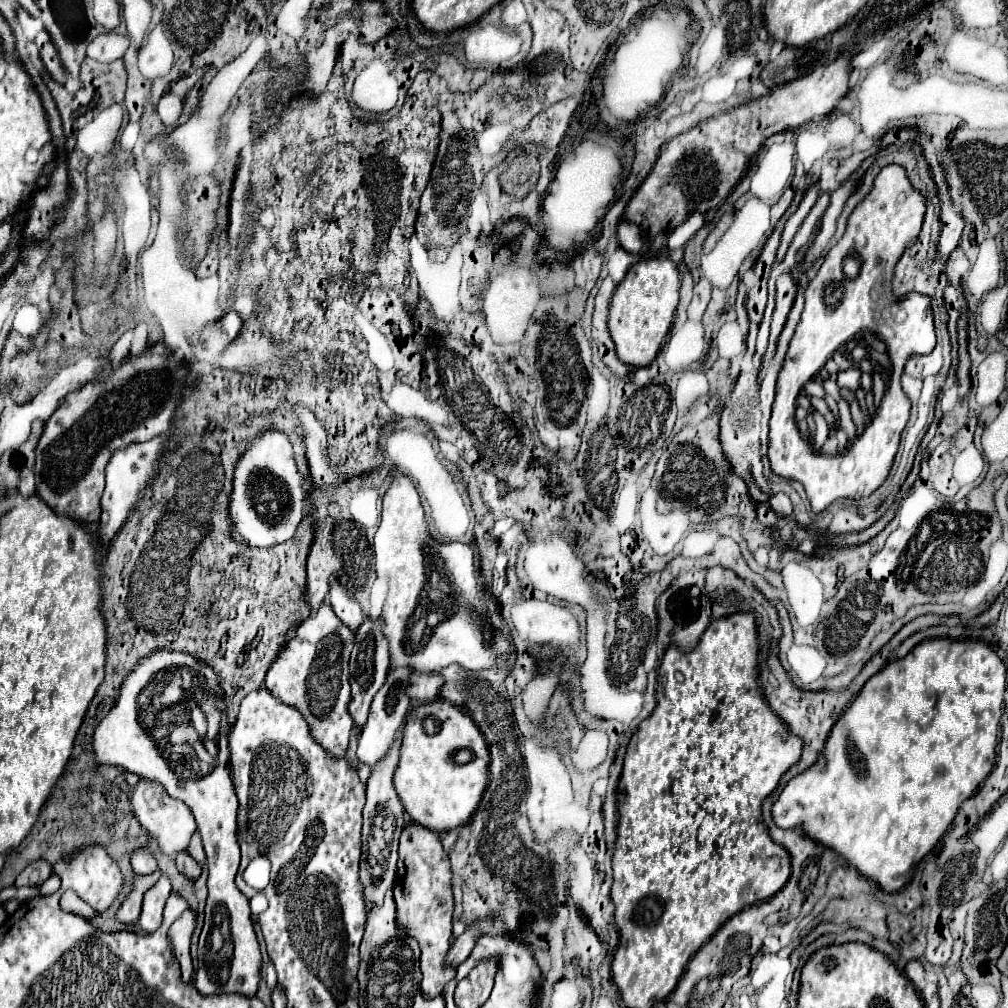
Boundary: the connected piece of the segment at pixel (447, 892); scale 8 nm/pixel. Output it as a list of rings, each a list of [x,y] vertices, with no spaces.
[[[409,825],[401,833],[397,879],[393,887],[399,923],[411,931],[421,945],[421,993],[427,999],[441,995],[447,981],[455,977],[455,967],[447,965],[447,953],[451,949],[451,917],[453,917],[453,893],[451,893],[451,869],[439,835],[419,825]]]

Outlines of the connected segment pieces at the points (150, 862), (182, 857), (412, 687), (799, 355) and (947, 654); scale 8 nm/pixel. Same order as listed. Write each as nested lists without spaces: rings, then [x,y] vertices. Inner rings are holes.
[[[139,847],[135,851],[129,853],[129,861],[135,873],[139,875],[149,875],[151,871],[155,871],[155,855],[151,853],[149,847]]]
[[[177,853],[177,869],[191,879],[197,879],[201,875],[201,865],[189,853]]]
[[[413,671],[411,683],[409,683],[409,697],[411,697],[415,703],[433,701],[433,699],[439,697],[439,691],[441,691],[443,683],[445,683],[445,679],[443,679],[441,675]]]
[[[897,163],[883,167],[875,177],[871,193],[849,215],[845,235],[829,249],[821,269],[805,291],[805,309],[777,379],[777,395],[769,421],[769,461],[775,475],[803,483],[815,513],[821,513],[835,499],[867,497],[881,487],[893,465],[901,431],[909,421],[911,401],[903,393],[899,377],[909,355],[927,355],[933,351],[933,311],[931,315],[925,315],[925,295],[921,293],[895,297],[891,291],[891,279],[901,251],[905,251],[905,247],[909,247],[921,231],[925,209],[927,201],[917,189],[913,189],[905,167]],[[851,253],[861,261],[861,269],[855,279],[849,279],[843,273],[843,259]],[[859,331],[873,331],[879,339],[883,339],[893,367],[891,379],[875,417],[865,427],[861,437],[853,439],[845,453],[821,455],[813,451],[797,427],[797,395],[803,385],[827,363],[827,359],[831,359],[831,355]]]
[[[945,637],[921,641],[905,657],[887,663],[877,675],[873,675],[863,685],[863,689],[859,691],[855,701],[845,709],[845,713],[833,725],[829,739],[825,741],[825,747],[819,753],[819,759],[785,785],[783,793],[779,795],[779,799],[773,805],[773,821],[779,827],[805,825],[805,833],[809,833],[809,837],[817,837],[817,841],[821,841],[823,845],[829,845],[829,849],[833,849],[835,853],[841,853],[841,857],[845,857],[855,869],[859,869],[867,877],[873,877],[883,887],[883,891],[897,893],[911,881],[913,871],[919,865],[919,861],[935,847],[935,843],[947,831],[959,805],[975,793],[975,789],[981,785],[981,781],[985,781],[985,777],[991,773],[991,769],[995,765],[999,719],[1003,715],[1003,693],[1007,689],[1005,669],[1007,667],[1003,665],[1003,661],[999,659],[999,655],[995,653],[995,649],[989,643],[977,641],[977,639],[955,641],[955,639],[945,639]]]

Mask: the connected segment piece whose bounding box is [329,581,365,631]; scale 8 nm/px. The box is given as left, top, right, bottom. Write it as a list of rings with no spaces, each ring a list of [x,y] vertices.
[[[333,581],[331,589],[329,589],[329,601],[331,601],[331,607],[335,609],[335,613],[339,615],[339,619],[343,623],[347,623],[353,631],[365,619],[353,591],[347,585],[343,585],[339,581]]]

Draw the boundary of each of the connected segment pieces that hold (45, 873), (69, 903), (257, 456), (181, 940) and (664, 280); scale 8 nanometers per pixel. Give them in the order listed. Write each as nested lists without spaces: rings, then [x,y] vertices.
[[[37,859],[27,869],[23,869],[15,881],[15,887],[37,887],[45,883],[51,875],[51,865],[45,859]]]
[[[67,891],[67,893],[63,893],[63,897],[61,897],[61,909],[63,911],[71,911],[71,913],[79,913],[81,917],[85,915],[85,917],[93,917],[95,915],[95,909],[91,909],[89,905],[85,905],[85,901],[81,901],[73,891]]]
[[[267,429],[257,437],[249,437],[245,453],[239,455],[233,471],[233,491],[229,495],[231,541],[249,549],[275,547],[289,541],[303,519],[305,501],[307,491],[303,489],[303,477],[299,475],[287,435]]]
[[[187,909],[169,929],[169,939],[171,939],[171,949],[181,965],[181,977],[185,983],[191,981],[193,975],[193,965],[191,965],[191,955],[189,955],[189,941],[195,929],[195,913],[191,909]]]
[[[667,255],[641,259],[627,271],[625,279],[617,285],[609,305],[609,333],[621,363],[643,367],[657,357],[673,323],[673,315],[679,303],[679,285],[681,279],[677,265]]]

